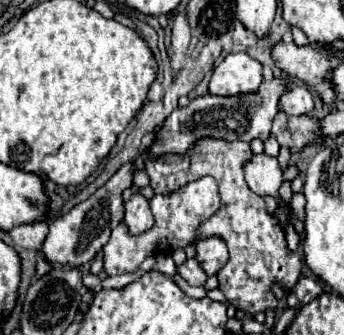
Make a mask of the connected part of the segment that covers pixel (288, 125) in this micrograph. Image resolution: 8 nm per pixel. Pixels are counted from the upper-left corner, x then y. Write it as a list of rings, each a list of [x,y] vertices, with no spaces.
[[[280,111],[274,117],[272,133],[278,139],[280,145],[286,145],[292,149],[292,153],[304,149],[312,143],[324,143],[322,139],[316,141],[318,135],[318,117],[302,115],[302,117],[290,117],[284,111]]]

